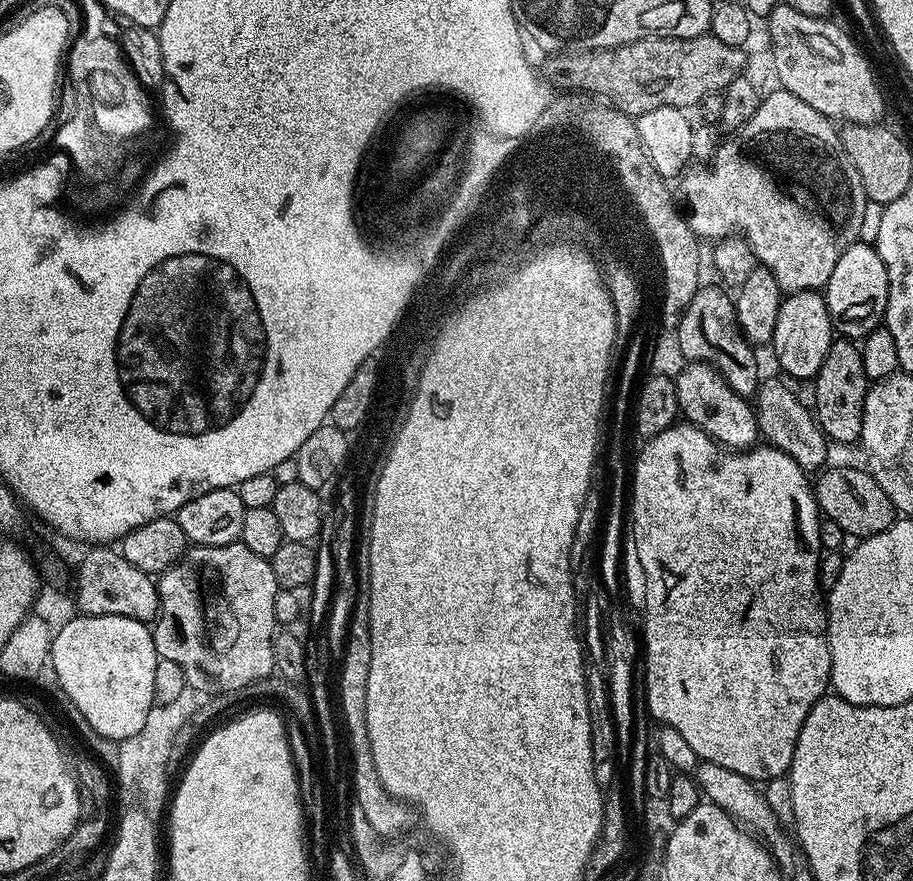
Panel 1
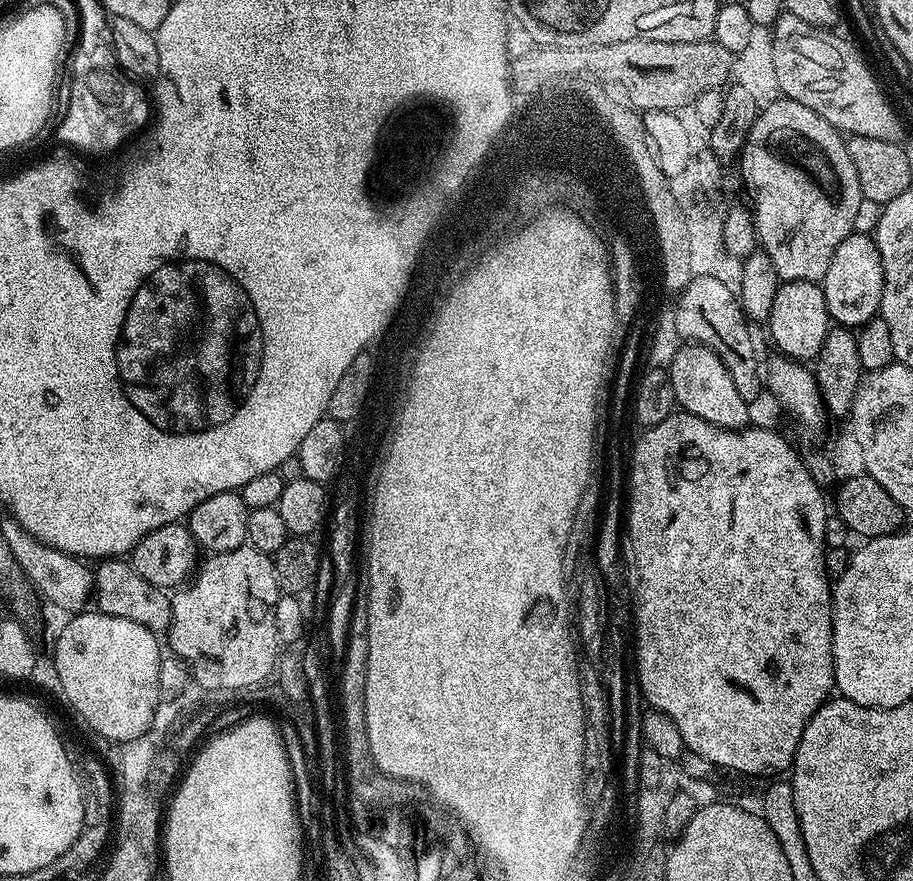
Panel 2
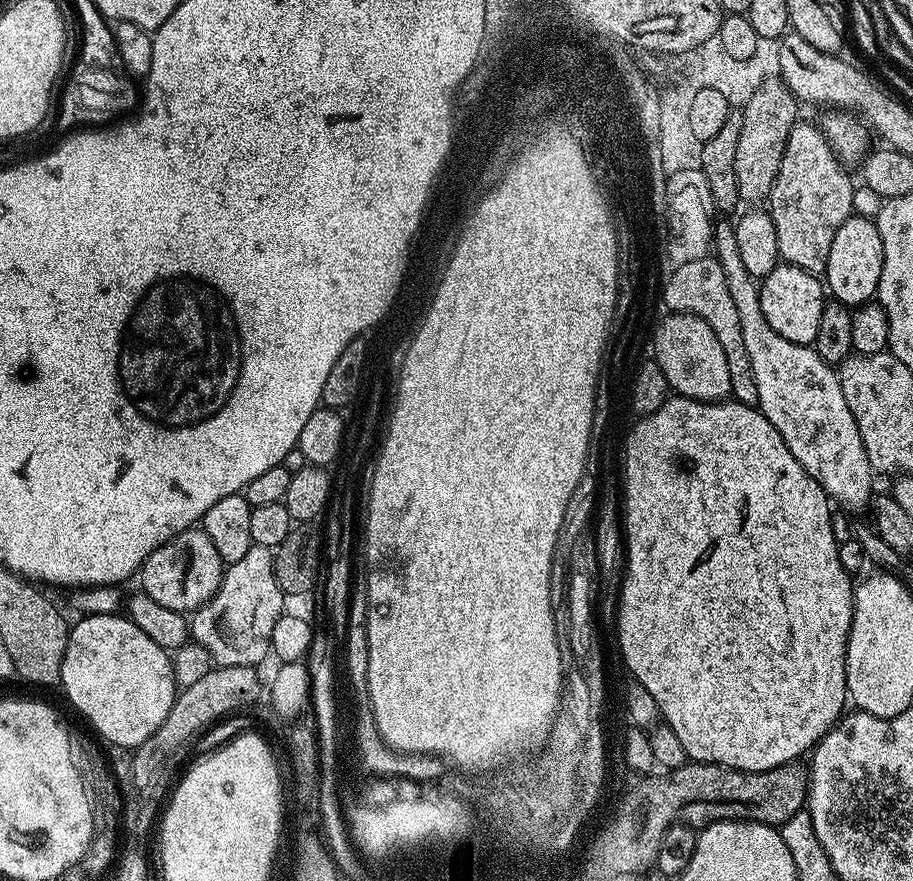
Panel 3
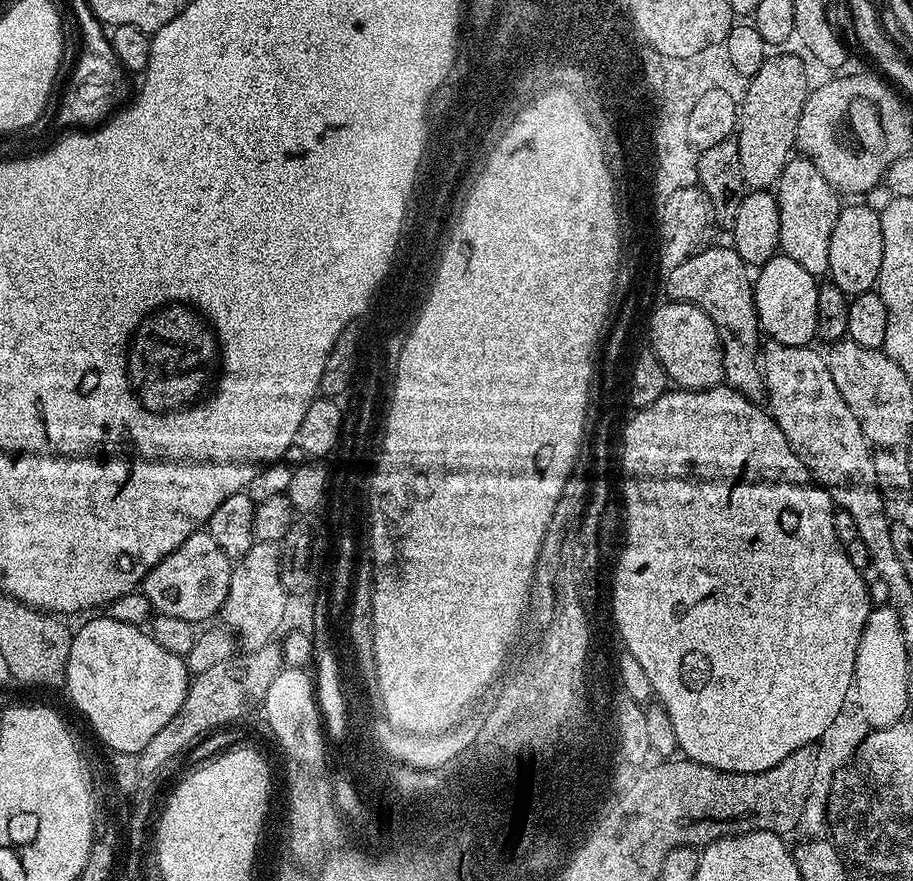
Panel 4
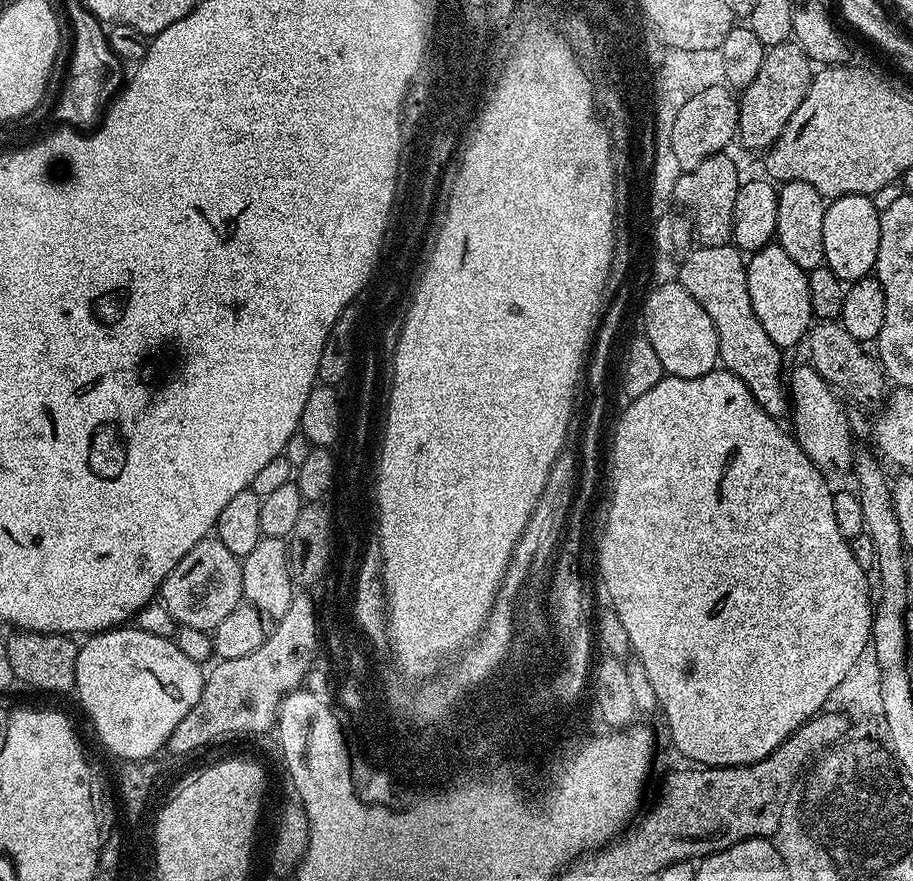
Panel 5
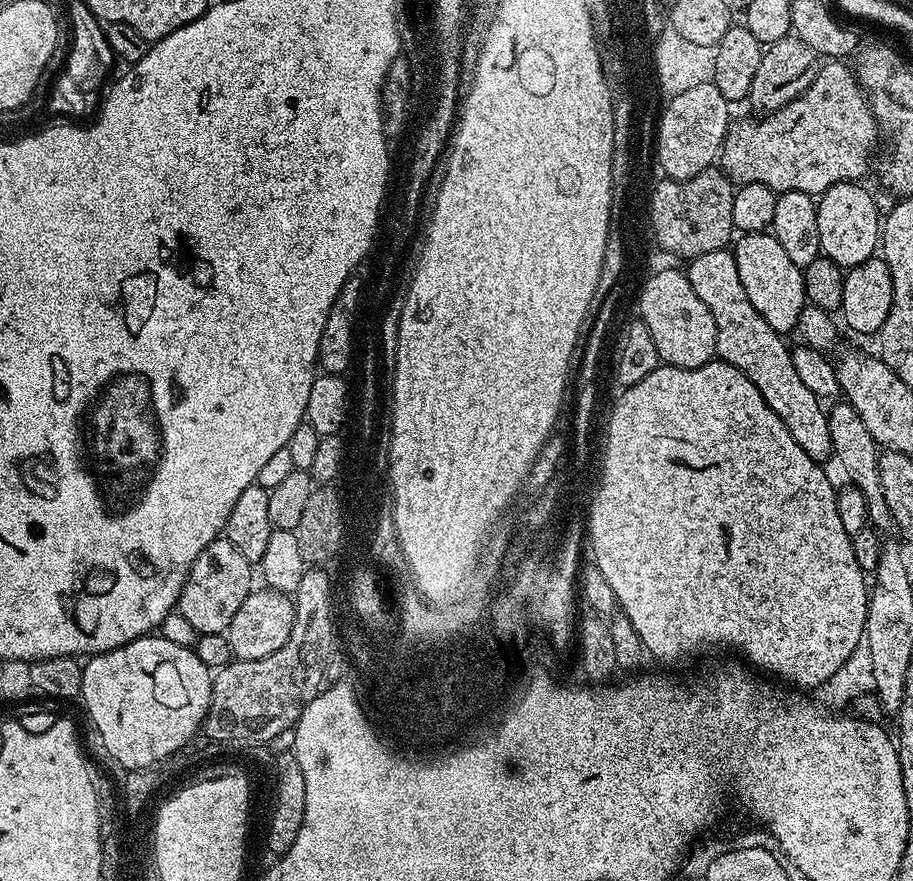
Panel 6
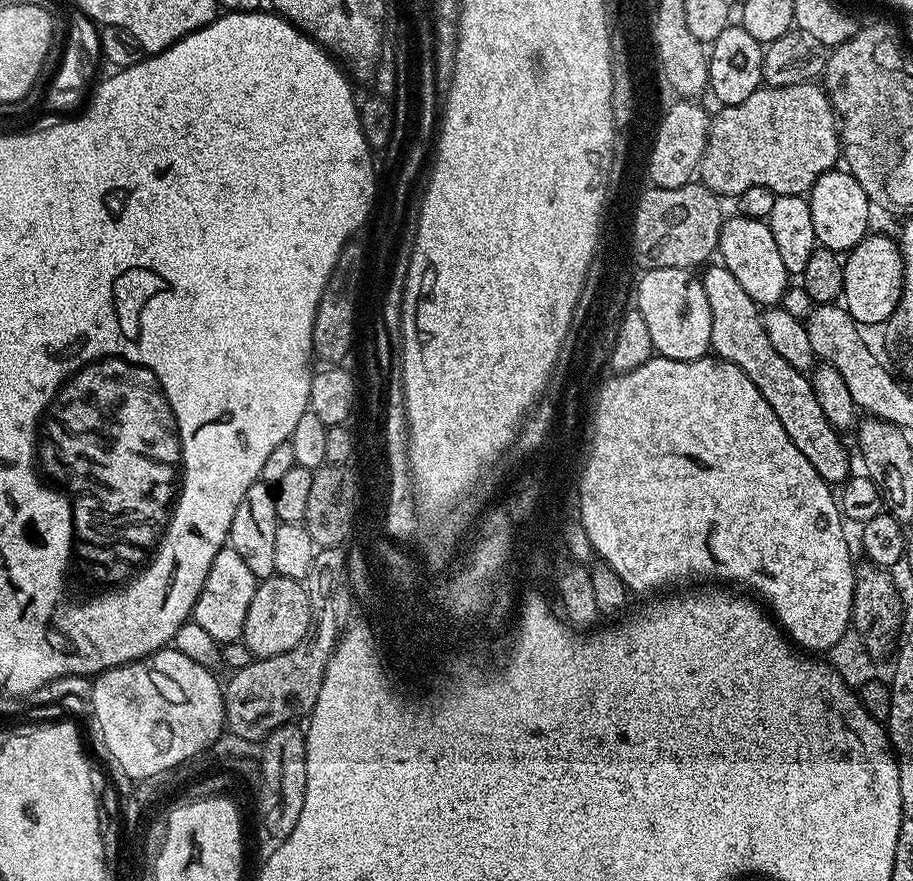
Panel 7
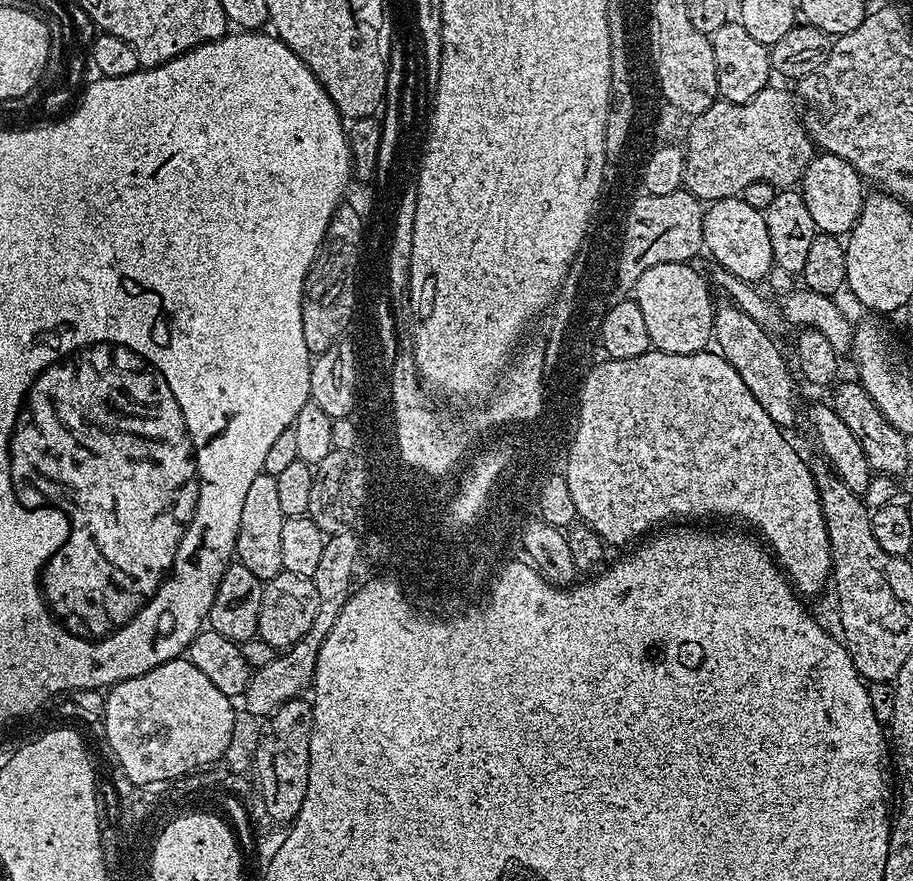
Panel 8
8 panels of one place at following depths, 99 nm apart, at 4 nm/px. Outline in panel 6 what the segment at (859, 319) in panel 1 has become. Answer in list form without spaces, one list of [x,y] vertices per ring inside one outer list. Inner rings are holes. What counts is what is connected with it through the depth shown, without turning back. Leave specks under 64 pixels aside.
[[[860,182],[835,184],[820,193],[816,205],[821,253],[845,270],[873,259],[878,252],[882,214],[876,208],[875,195],[871,191],[868,193],[864,186]]]

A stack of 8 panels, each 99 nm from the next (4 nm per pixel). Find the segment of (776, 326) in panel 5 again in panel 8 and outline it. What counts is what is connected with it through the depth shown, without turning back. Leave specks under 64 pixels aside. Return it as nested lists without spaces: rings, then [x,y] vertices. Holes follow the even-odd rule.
[[[740,196],[711,201],[704,209],[702,234],[707,255],[730,274],[749,282],[759,282],[771,273],[774,265],[764,213],[754,210],[754,206],[749,206]]]

